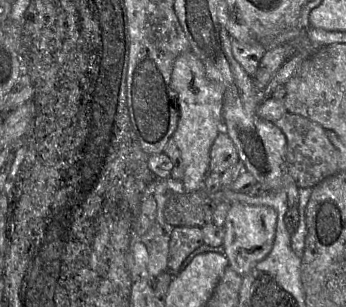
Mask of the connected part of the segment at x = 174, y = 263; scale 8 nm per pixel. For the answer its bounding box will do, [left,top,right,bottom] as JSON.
[167,227,203,273]

